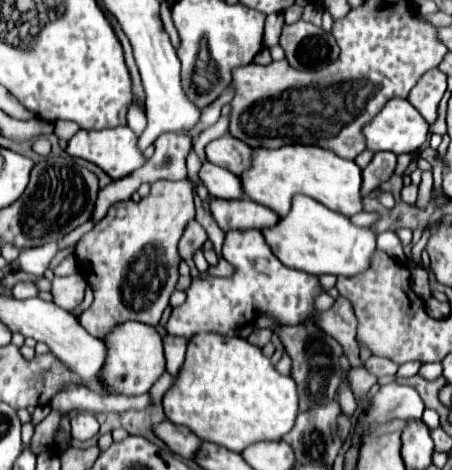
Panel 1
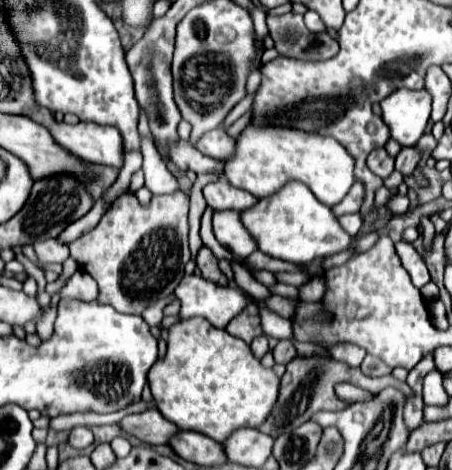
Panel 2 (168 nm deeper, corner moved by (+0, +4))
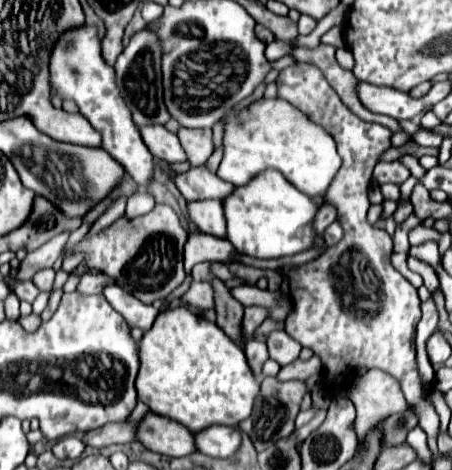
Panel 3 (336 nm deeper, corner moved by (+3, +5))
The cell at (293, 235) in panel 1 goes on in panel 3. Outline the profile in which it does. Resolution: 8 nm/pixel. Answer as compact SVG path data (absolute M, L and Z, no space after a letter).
M269 168L253 176L247 184L237 186L227 198L223 198L223 212L227 220L225 238L241 254L253 258L281 258L303 250L309 250L315 240L313 218L317 204L303 192L295 190L283 174Z

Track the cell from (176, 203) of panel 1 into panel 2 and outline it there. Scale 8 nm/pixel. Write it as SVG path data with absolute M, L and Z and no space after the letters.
M184 191L152 197L148 205L140 205L134 193L120 195L98 227L70 243L70 255L78 267L98 283L98 303L108 303L122 313L142 315L178 287L184 265L190 261L188 207L190 199Z

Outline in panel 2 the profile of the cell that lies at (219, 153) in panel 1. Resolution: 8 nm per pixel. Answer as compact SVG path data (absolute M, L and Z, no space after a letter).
M218 127L218 129L212 129L210 133L202 135L196 149L202 151L204 155L212 157L212 159L218 159L218 161L226 163L236 153L236 139L230 137L222 127Z

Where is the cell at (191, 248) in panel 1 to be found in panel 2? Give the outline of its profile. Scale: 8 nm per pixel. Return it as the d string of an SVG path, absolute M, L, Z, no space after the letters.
M206 245L200 247L198 257L196 257L196 265L198 265L198 269L202 271L202 277L226 285L226 277L224 277L224 273L218 269L218 259L214 257L214 253L212 253Z

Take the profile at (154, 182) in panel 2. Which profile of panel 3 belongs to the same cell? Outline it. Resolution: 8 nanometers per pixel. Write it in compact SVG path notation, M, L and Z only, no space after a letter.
M191 234L185 244L185 272L184 282L175 289L165 300L160 312L169 307L172 300L179 298L192 284L191 268L199 262L231 262L231 256L237 254L235 248L225 238L215 238L207 234Z

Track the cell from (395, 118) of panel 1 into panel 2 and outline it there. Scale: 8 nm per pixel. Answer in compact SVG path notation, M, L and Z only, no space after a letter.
M398 89L380 101L382 119L390 129L390 137L402 147L416 147L424 135L430 117L430 95L428 91Z

